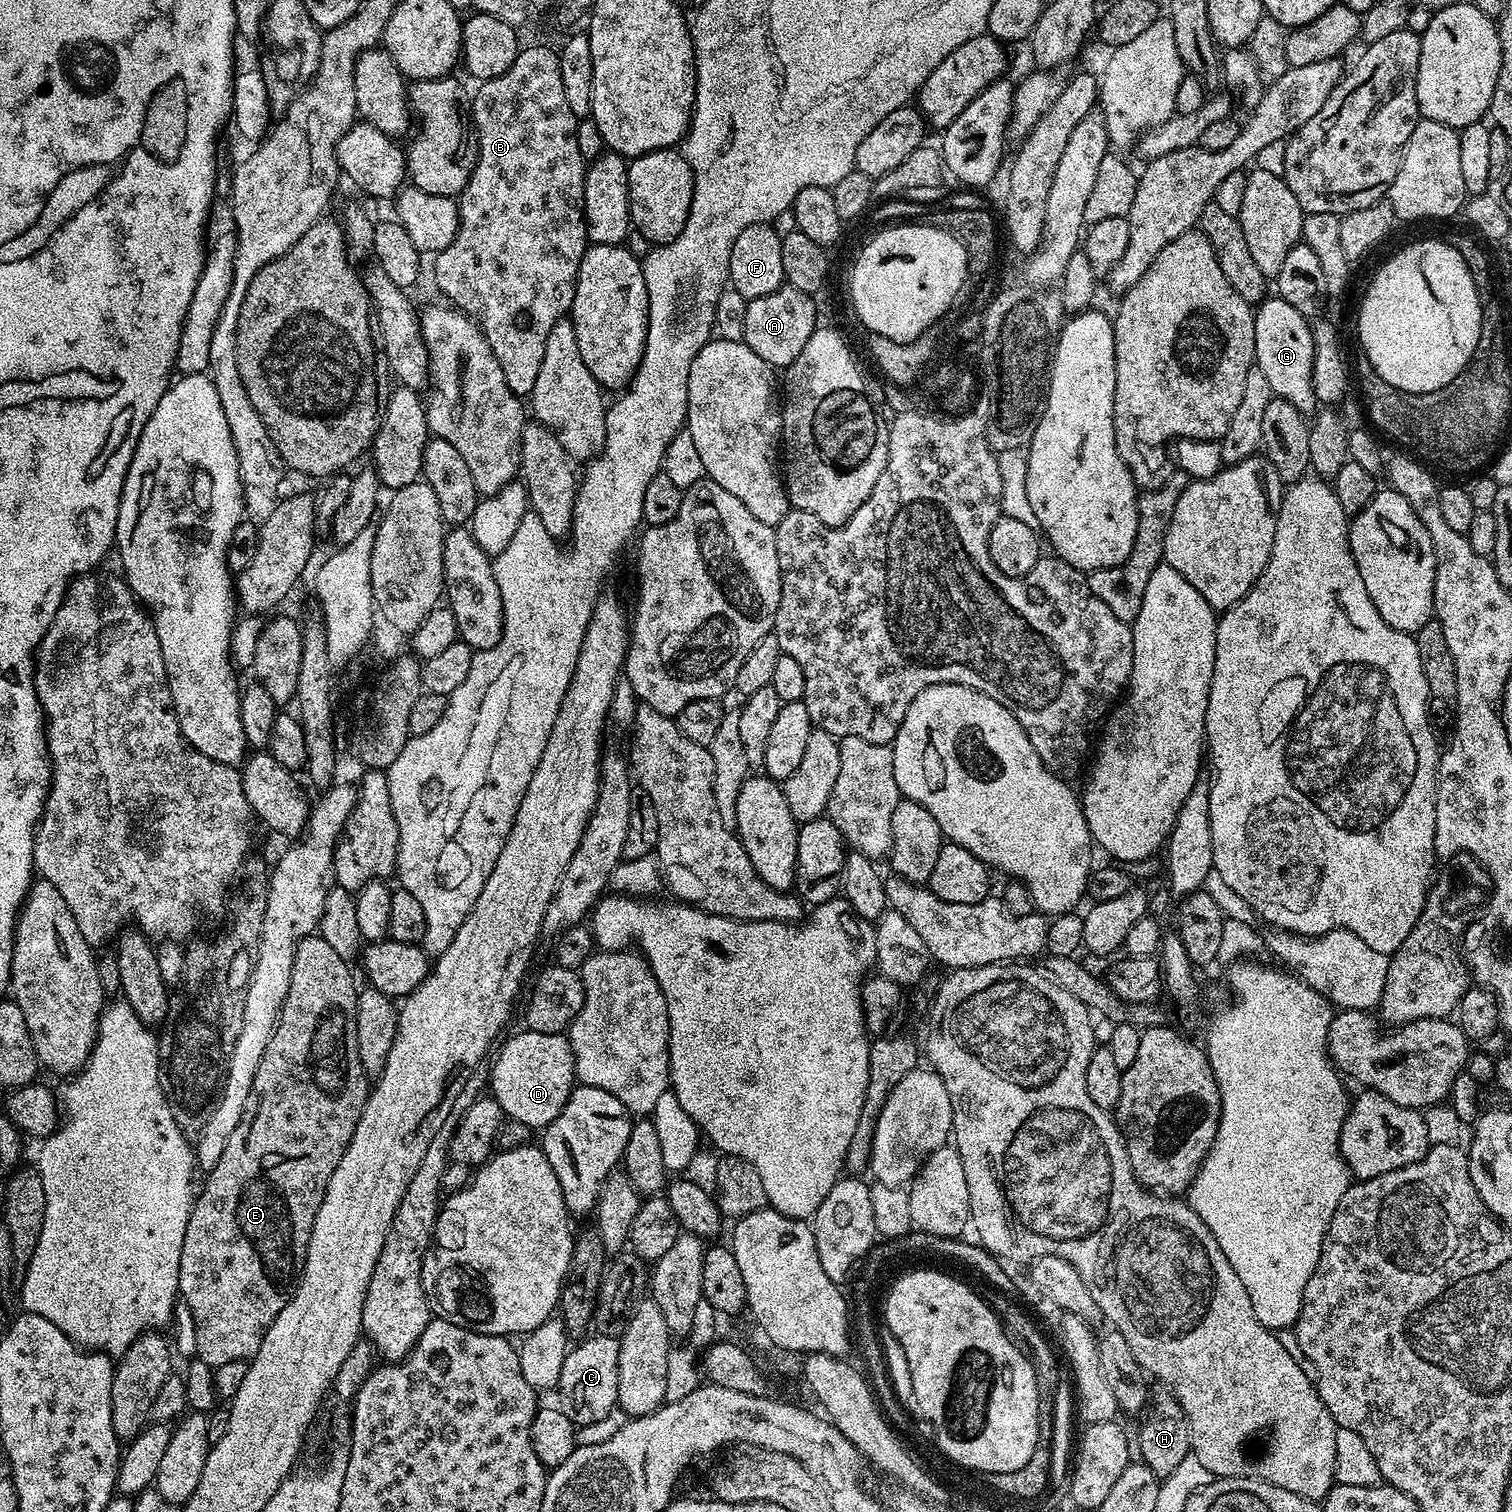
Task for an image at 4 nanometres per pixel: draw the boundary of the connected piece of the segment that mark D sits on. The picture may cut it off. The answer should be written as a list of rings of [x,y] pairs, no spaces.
[[[521,1030],[502,1044],[496,1061],[490,1067],[492,1099],[498,1102],[507,1119],[525,1123],[533,1130],[547,1128],[558,1114],[562,1114],[562,1106],[566,1106],[578,1084],[574,1054],[567,1035]]]

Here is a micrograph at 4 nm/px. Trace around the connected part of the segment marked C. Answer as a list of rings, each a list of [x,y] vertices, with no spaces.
[[[592,1334],[581,1339],[577,1344],[580,1344],[577,1348],[575,1345],[568,1349],[566,1362],[562,1362],[562,1372],[556,1383],[555,1391],[560,1392],[559,1409],[576,1426],[583,1426],[602,1422],[602,1418],[617,1411],[620,1342],[616,1336]]]

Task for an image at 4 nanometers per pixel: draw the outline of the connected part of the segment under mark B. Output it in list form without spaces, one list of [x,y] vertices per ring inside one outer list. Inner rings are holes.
[[[536,44],[533,48],[528,46],[521,47],[520,52],[514,58],[514,66],[510,66],[510,70],[506,70],[506,74],[498,74],[498,78],[490,78],[483,81],[479,85],[477,92],[473,91],[470,96],[470,111],[472,113],[472,127],[476,130],[476,165],[470,176],[470,182],[466,182],[463,192],[458,197],[460,205],[460,225],[458,226],[458,234],[454,238],[454,242],[450,242],[450,246],[446,246],[446,250],[435,253],[434,260],[436,265],[433,266],[432,272],[436,275],[436,284],[440,287],[440,292],[445,296],[443,299],[449,305],[455,306],[464,315],[472,317],[480,326],[481,332],[484,333],[486,342],[490,342],[490,350],[494,350],[494,358],[498,358],[498,366],[502,366],[502,374],[506,378],[506,384],[510,386],[510,390],[516,396],[521,398],[531,397],[534,390],[534,381],[538,378],[538,366],[542,366],[542,354],[546,354],[546,338],[550,334],[550,330],[554,330],[554,326],[559,320],[565,319],[572,311],[572,303],[574,302],[574,290],[578,282],[578,270],[580,263],[584,257],[584,252],[590,246],[588,239],[588,231],[586,230],[586,222],[584,221],[584,173],[586,171],[586,162],[582,158],[582,150],[578,150],[578,138],[576,137],[576,126],[578,117],[574,114],[574,110],[570,110],[570,105],[566,102],[566,93],[562,87],[562,70],[558,70],[558,62],[560,61],[560,53],[555,47],[547,48],[544,44]]]

